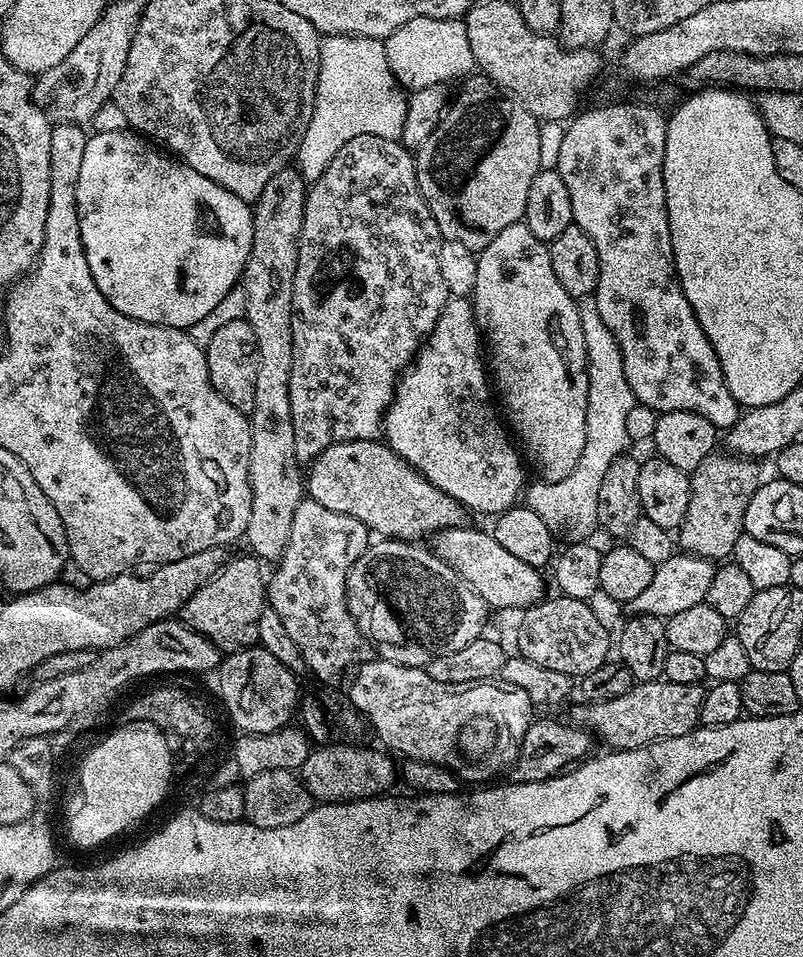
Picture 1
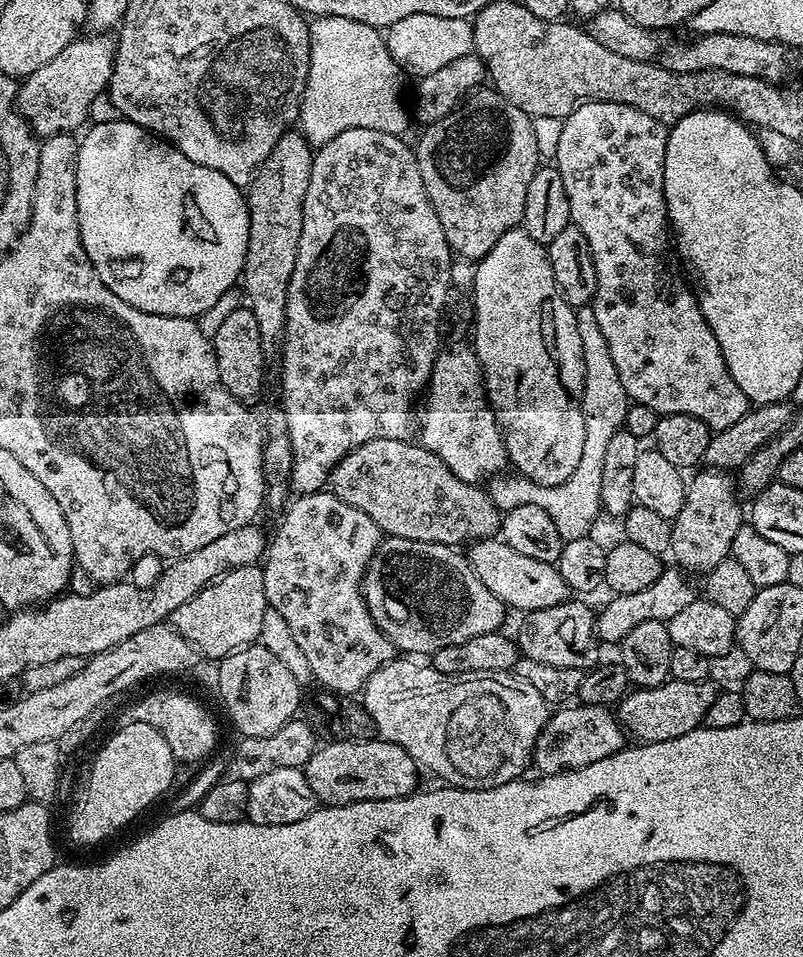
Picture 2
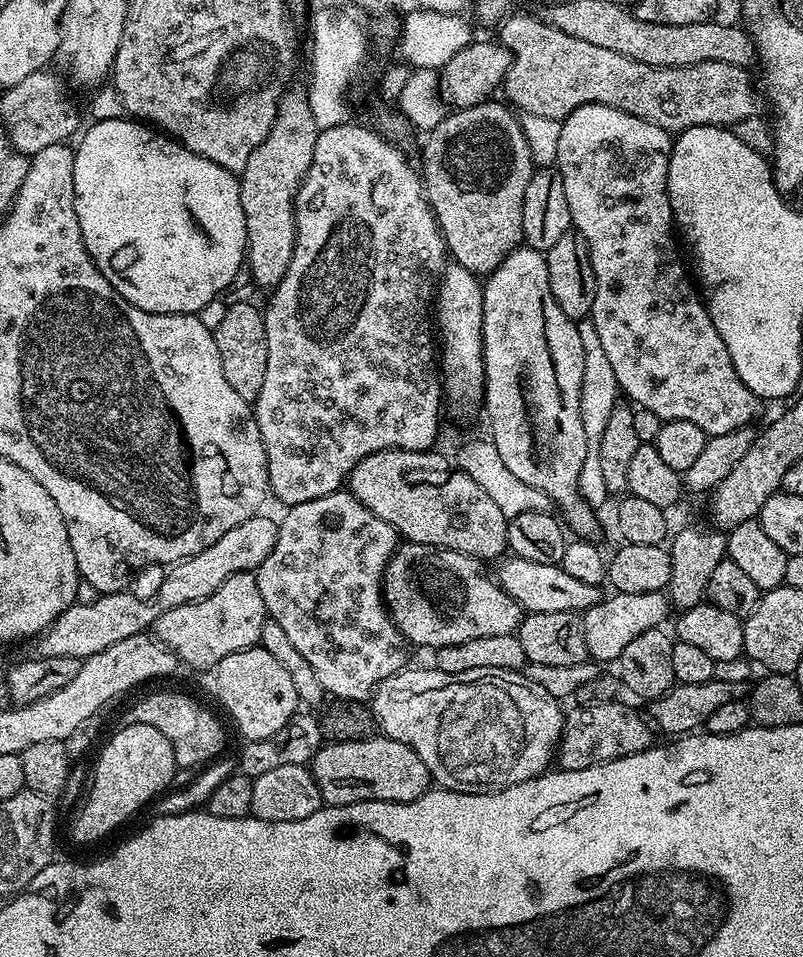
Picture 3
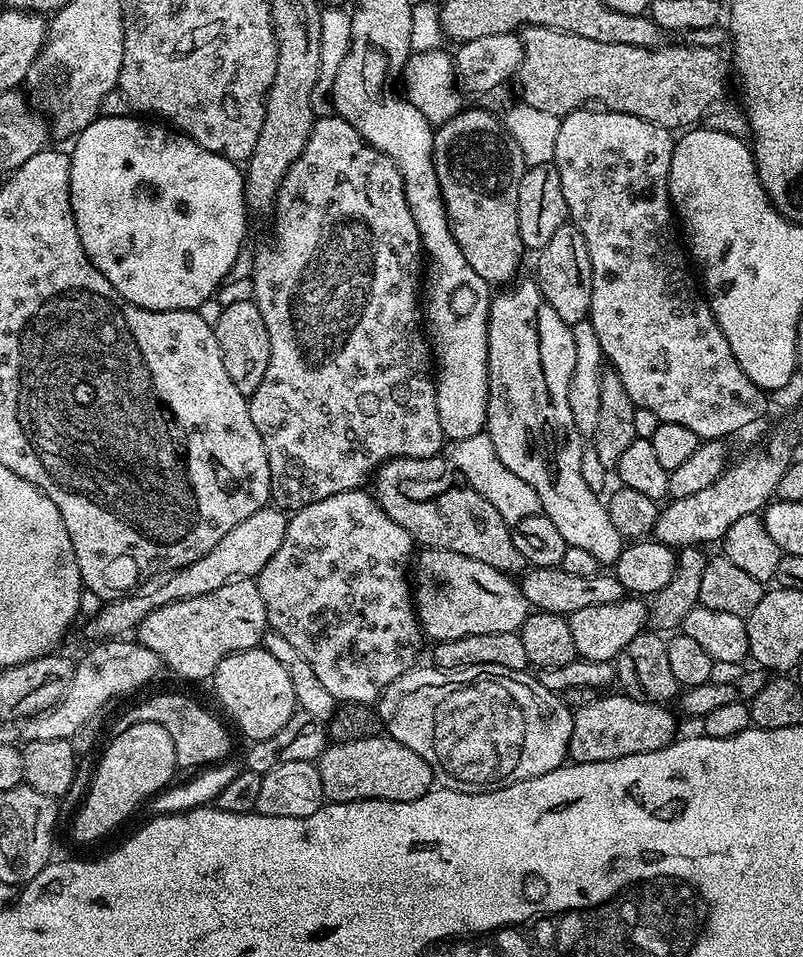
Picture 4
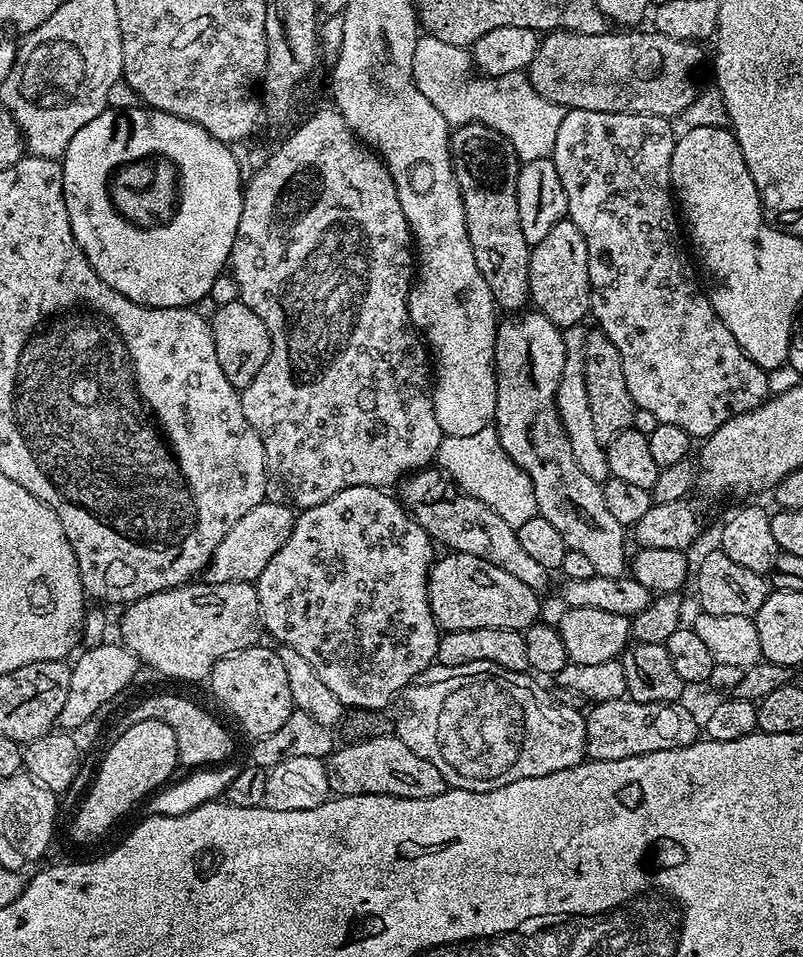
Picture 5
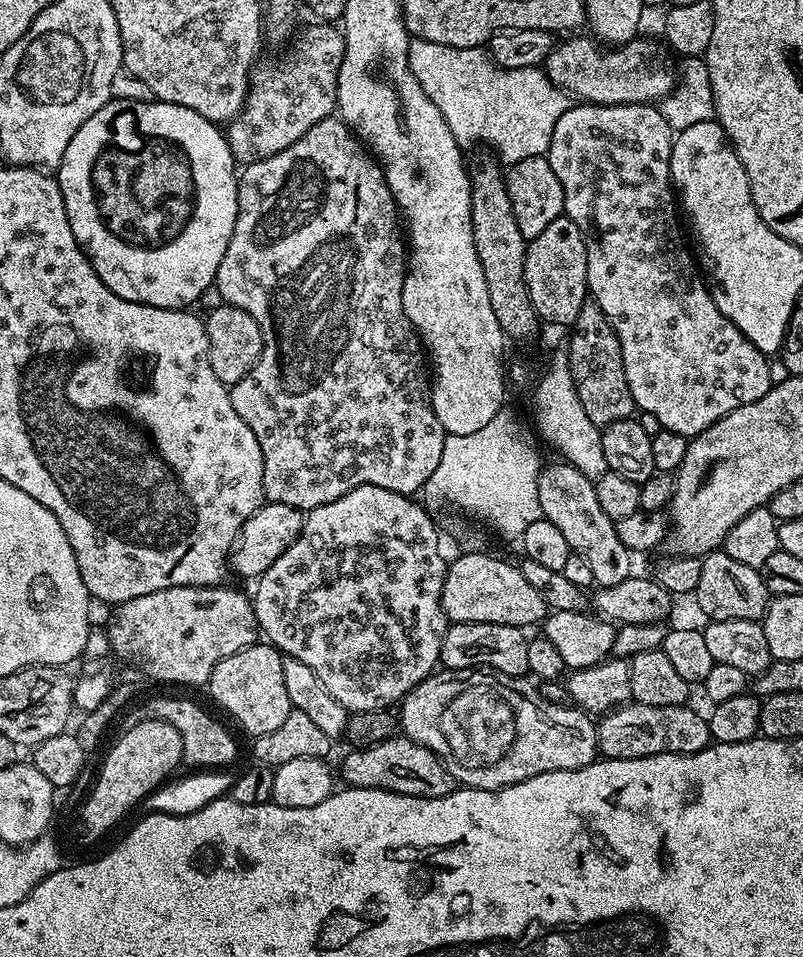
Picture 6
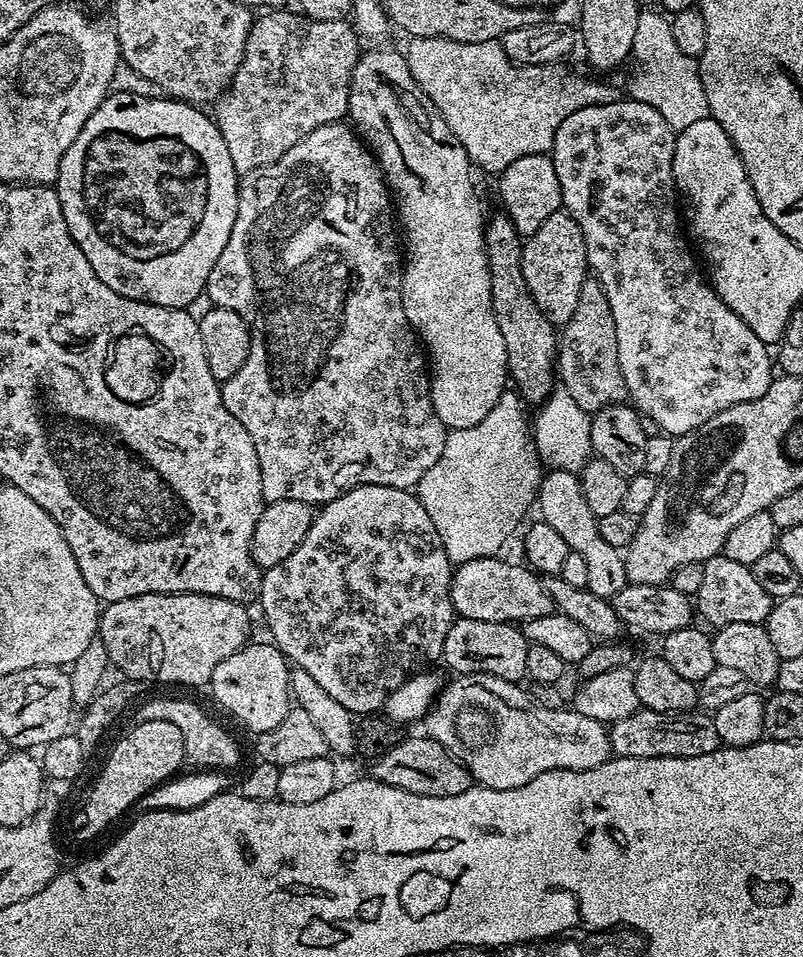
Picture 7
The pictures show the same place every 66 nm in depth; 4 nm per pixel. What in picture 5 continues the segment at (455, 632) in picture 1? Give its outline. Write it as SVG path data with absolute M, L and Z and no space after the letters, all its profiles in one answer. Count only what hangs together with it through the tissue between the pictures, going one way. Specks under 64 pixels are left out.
M449 551L435 561L428 573L428 597L430 610L437 624L444 632L454 630L523 630L541 619L541 597L526 582L518 582L506 574L506 570L498 570L498 566L490 566L482 558L474 558L474 554Z

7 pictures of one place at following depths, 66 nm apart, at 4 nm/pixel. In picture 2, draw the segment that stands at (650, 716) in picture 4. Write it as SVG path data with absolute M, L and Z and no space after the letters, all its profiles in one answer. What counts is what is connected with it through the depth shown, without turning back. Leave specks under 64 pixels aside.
M573 703L571 706L560 706L549 715L544 724L542 734L532 751L532 764L540 776L557 776L560 772L577 772L579 768L590 766L594 762L602 762L602 758L610 758L621 752L626 746L626 733L611 707L602 704Z

